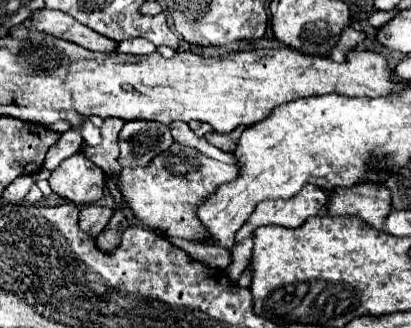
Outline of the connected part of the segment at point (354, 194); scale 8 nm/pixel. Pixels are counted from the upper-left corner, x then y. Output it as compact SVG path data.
M360 182L352 188L338 188L328 200L330 216L358 216L368 226L382 230L390 214L390 192L382 184Z

